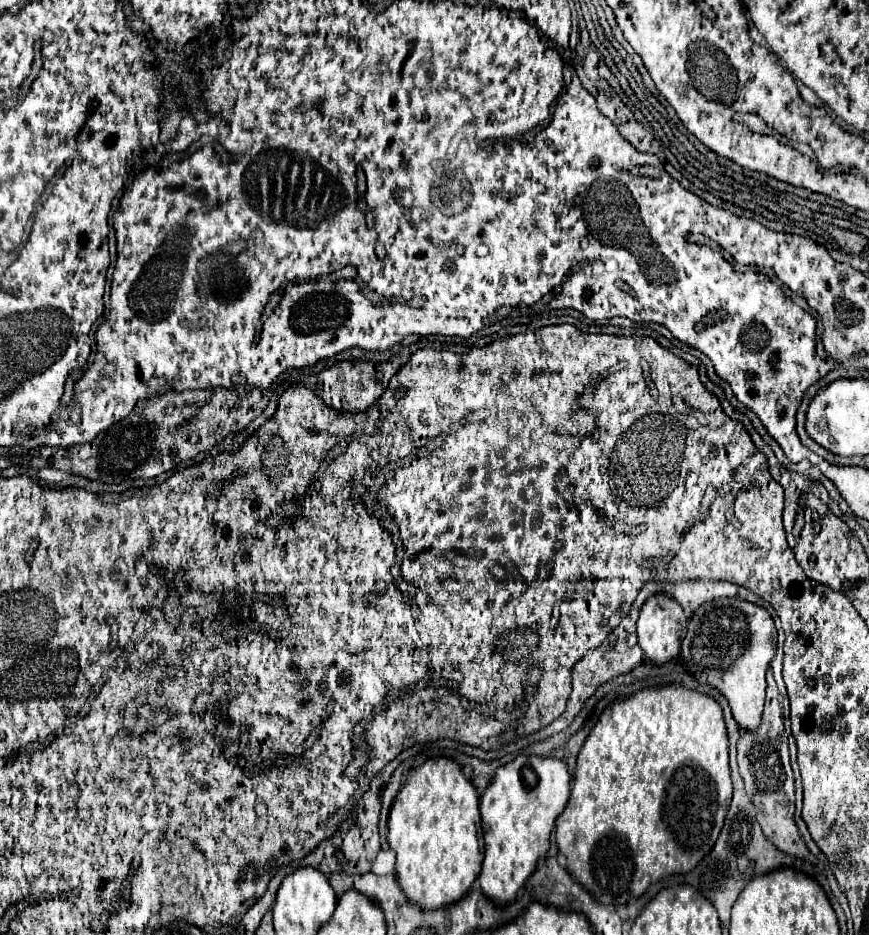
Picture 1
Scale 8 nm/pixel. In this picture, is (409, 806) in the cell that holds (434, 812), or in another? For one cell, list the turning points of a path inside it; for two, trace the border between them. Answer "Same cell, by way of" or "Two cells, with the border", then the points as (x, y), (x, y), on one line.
Same cell, by way of (421, 808)

